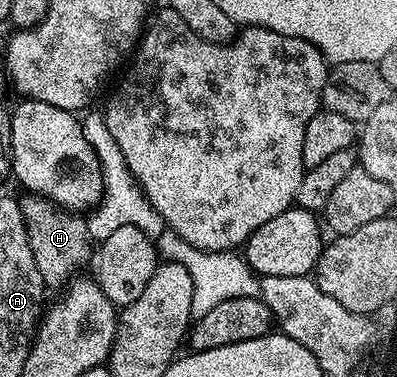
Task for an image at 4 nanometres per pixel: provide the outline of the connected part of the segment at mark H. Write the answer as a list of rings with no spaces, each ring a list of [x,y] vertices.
[[[26,195],[23,198],[18,201],[18,206],[20,215],[24,215],[24,227],[28,231],[28,247],[32,247],[32,259],[36,259],[36,267],[42,276],[42,284],[47,287],[65,286],[72,275],[81,270],[78,268],[86,260],[87,264],[92,257],[90,229],[82,218],[85,216],[53,205],[42,197]]]

